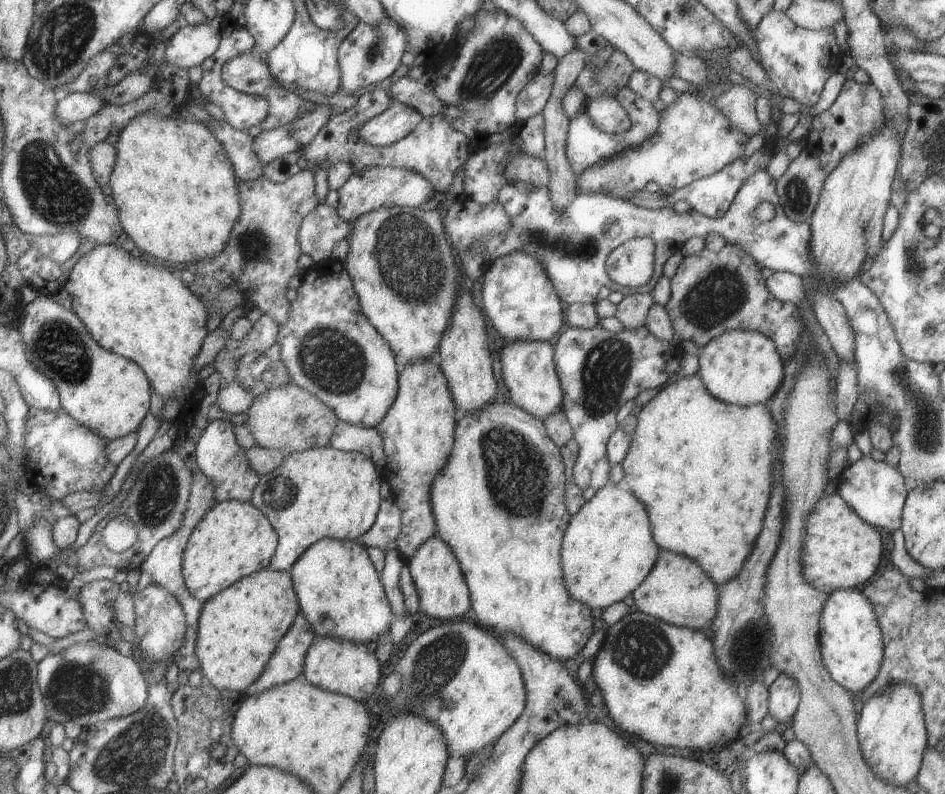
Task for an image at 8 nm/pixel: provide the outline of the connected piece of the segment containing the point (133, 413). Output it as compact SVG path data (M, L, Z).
M39 294L23 308L17 330L25 344L26 358L34 368L48 377L58 389L61 408L83 427L100 433L108 440L138 431L150 408L152 390L146 373L128 357L107 351L98 344L73 309L66 309L51 296Z

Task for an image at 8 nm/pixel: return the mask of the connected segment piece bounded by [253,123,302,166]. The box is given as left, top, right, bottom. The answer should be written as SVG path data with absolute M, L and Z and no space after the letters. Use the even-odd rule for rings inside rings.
M291 123L268 131L262 130L254 138L253 151L262 166L267 165L278 157L302 148L299 141L291 136L290 127Z

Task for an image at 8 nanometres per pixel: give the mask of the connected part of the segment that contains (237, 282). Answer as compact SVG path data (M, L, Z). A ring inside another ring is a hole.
M304 166L285 183L275 183L265 175L249 181L237 182L241 211L234 223L225 249L216 256L199 260L194 268L195 279L190 290L204 303L211 314L225 316L242 302L257 306L279 324L284 324L290 305L286 299L287 284L298 273L296 262L302 254L298 231L304 215L316 205L314 169Z

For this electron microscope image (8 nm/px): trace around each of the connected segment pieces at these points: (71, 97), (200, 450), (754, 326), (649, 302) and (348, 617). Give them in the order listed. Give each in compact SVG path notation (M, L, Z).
M70 93L60 96L55 106L55 116L58 122L70 125L90 118L104 103L103 99L92 93Z
M224 419L213 420L202 433L196 449L200 470L213 482L214 500L219 502L237 500L249 502L259 474L250 466L244 450L235 439L234 425Z
M726 244L717 253L705 248L701 252L692 254L692 256L685 256L677 268L675 275L671 279L670 300L667 300L667 303L665 304L672 323L672 328L674 329L675 340L680 342L682 340L692 340L692 342L695 342L698 346L697 354L700 354L701 348L705 344L708 344L708 342L710 342L710 340L712 340L714 337L720 336L726 331L746 329L761 332L764 336L767 336L770 340L772 340L772 342L775 342L783 361L788 360L791 356L794 356L801 334L804 330L804 322L800 314L800 310L791 302L779 301L778 298L776 298L770 292L770 290L768 290L766 279L764 279L764 276L762 276L761 269L761 266L754 260L754 258L752 258L752 256L750 256L744 249L738 248L736 245Z
M651 293L626 295L617 305L615 317L626 329L637 329L647 323L650 307L655 303Z
M321 538L311 544L289 570L300 611L310 621L316 635L343 638L373 647L380 636L390 633L394 616L382 581L358 540Z

